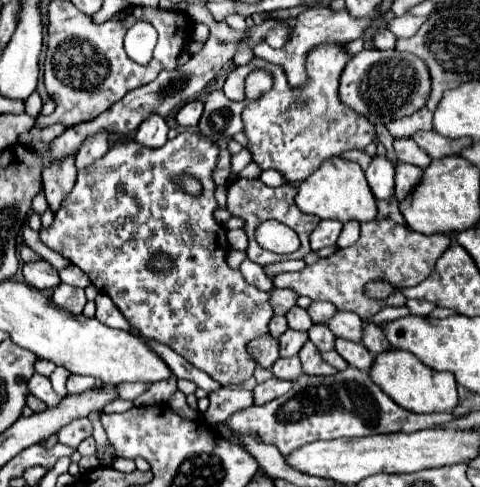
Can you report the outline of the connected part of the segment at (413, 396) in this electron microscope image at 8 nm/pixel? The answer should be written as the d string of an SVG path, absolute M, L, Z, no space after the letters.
M388 349L374 357L374 363L370 367L370 379L392 397L394 403L398 403L404 409L410 409L414 413L440 413L440 411L452 411L458 403L456 393L456 379L450 373L438 373L430 367L426 367L422 361L418 361L412 353L402 349Z

